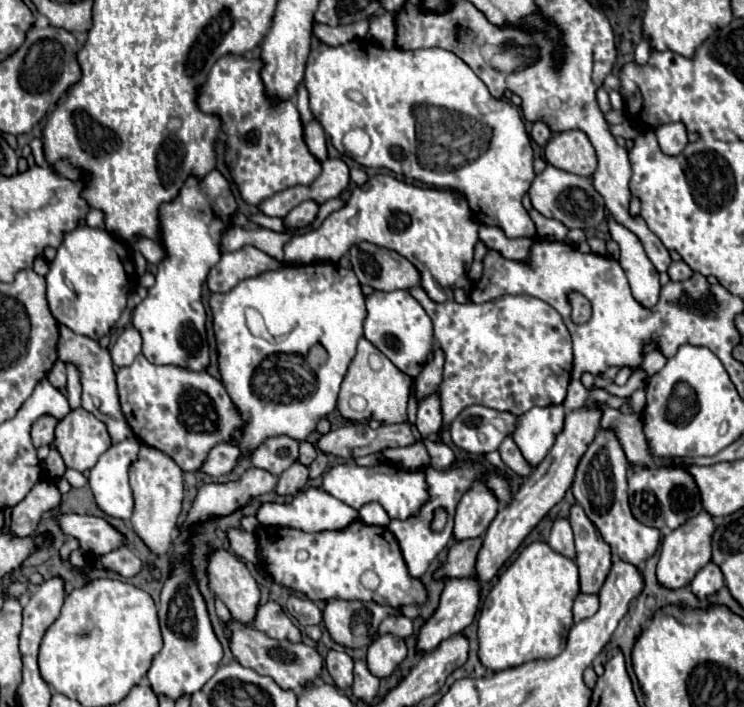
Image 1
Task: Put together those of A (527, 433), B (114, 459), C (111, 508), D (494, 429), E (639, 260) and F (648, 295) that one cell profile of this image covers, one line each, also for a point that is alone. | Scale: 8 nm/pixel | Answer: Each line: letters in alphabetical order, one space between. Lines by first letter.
A
B C
D
E F

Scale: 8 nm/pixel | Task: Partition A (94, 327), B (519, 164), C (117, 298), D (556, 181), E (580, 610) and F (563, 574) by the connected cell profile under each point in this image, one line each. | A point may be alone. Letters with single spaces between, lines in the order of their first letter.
A C
B
D
E
F

